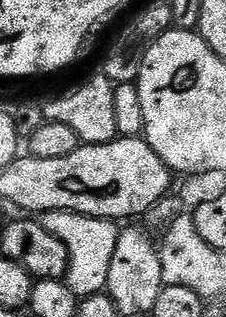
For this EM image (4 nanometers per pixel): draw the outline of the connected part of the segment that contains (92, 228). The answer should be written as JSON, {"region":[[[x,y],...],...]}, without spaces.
{"region":[[[54,211],[39,218],[40,225],[50,231],[62,243],[68,252],[68,271],[66,283],[77,299],[92,297],[95,293],[105,292],[110,263],[114,259],[114,247],[120,238],[117,222],[103,217],[87,217],[81,213],[63,213]]]}

